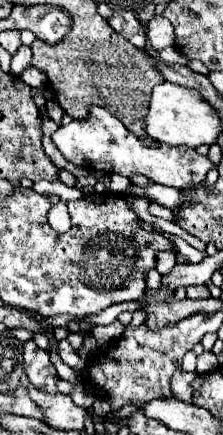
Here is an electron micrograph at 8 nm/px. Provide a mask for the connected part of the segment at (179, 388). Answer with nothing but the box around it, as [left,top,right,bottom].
[171,368,197,402]

